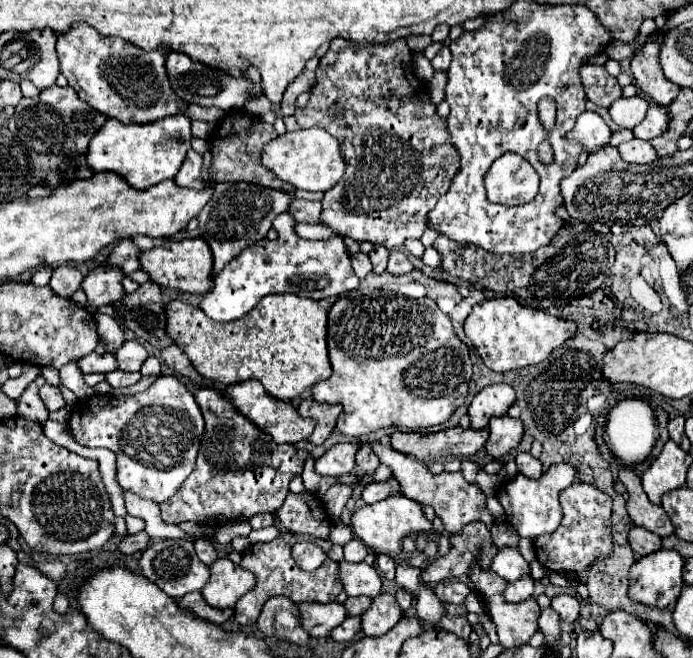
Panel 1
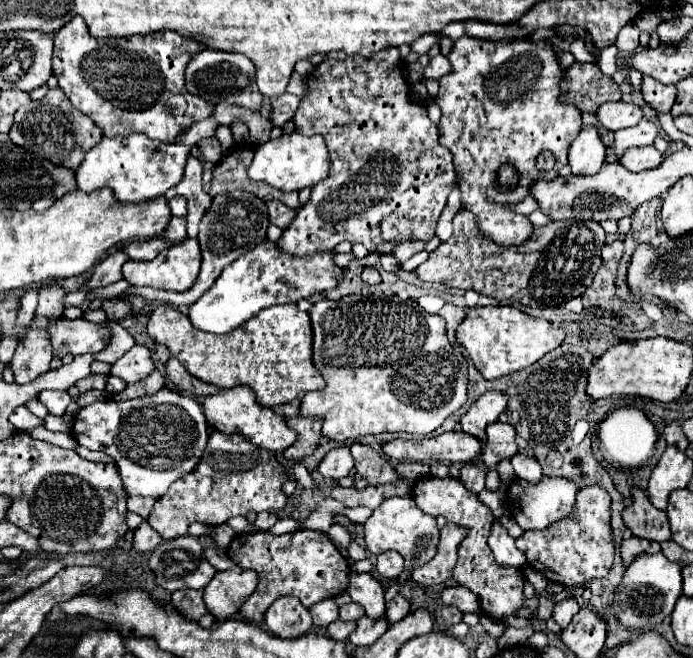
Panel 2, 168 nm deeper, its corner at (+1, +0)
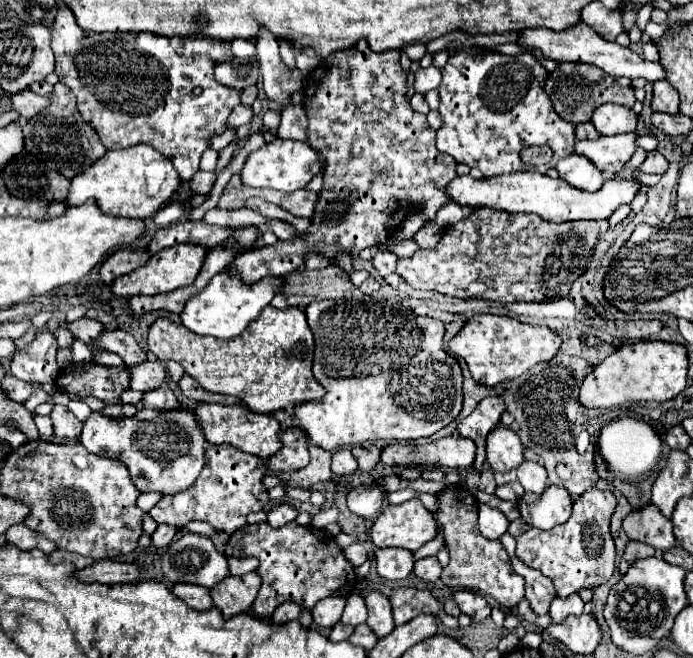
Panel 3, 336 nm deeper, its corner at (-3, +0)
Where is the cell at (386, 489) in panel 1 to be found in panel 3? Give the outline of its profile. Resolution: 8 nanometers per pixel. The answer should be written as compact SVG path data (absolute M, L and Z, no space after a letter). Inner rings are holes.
M359 485L347 493L347 507L359 517L377 515L383 507L383 499L385 499L385 493L379 487Z

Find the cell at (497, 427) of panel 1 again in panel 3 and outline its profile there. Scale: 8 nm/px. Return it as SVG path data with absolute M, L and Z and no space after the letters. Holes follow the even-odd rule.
M497 425L487 437L487 463L493 471L511 471L523 461L523 445L519 435L509 427Z

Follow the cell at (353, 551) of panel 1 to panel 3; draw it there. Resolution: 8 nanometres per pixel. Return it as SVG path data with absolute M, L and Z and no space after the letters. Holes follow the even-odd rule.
M353 543L353 545L349 545L345 549L345 557L353 563L353 567L359 567L359 565L363 565L367 561L369 555L363 551L363 547L359 543Z

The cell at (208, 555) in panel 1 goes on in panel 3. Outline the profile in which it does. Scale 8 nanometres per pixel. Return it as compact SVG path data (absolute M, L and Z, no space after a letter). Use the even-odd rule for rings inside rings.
M229 557L229 573L231 575L245 575L257 569L255 557Z

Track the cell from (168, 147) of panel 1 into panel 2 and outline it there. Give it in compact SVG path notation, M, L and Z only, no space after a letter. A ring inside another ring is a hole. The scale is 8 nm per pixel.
M203 119L189 127L185 135L177 139L177 143L161 143L153 141L147 135L133 133L127 137L103 137L101 143L87 151L81 167L75 171L77 189L91 193L103 187L109 187L119 203L145 203L155 197L163 197L167 189L175 187L183 179L185 161L195 143L205 137L213 137L217 129L217 121Z

